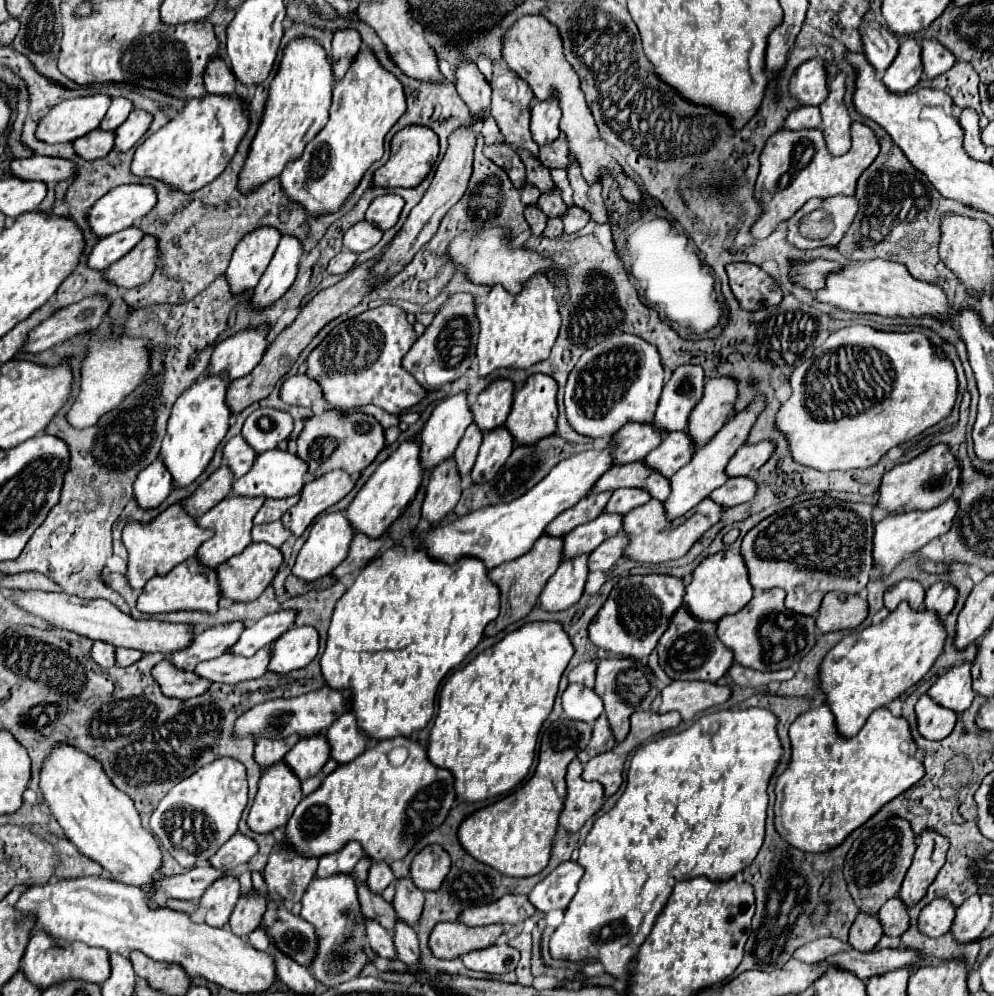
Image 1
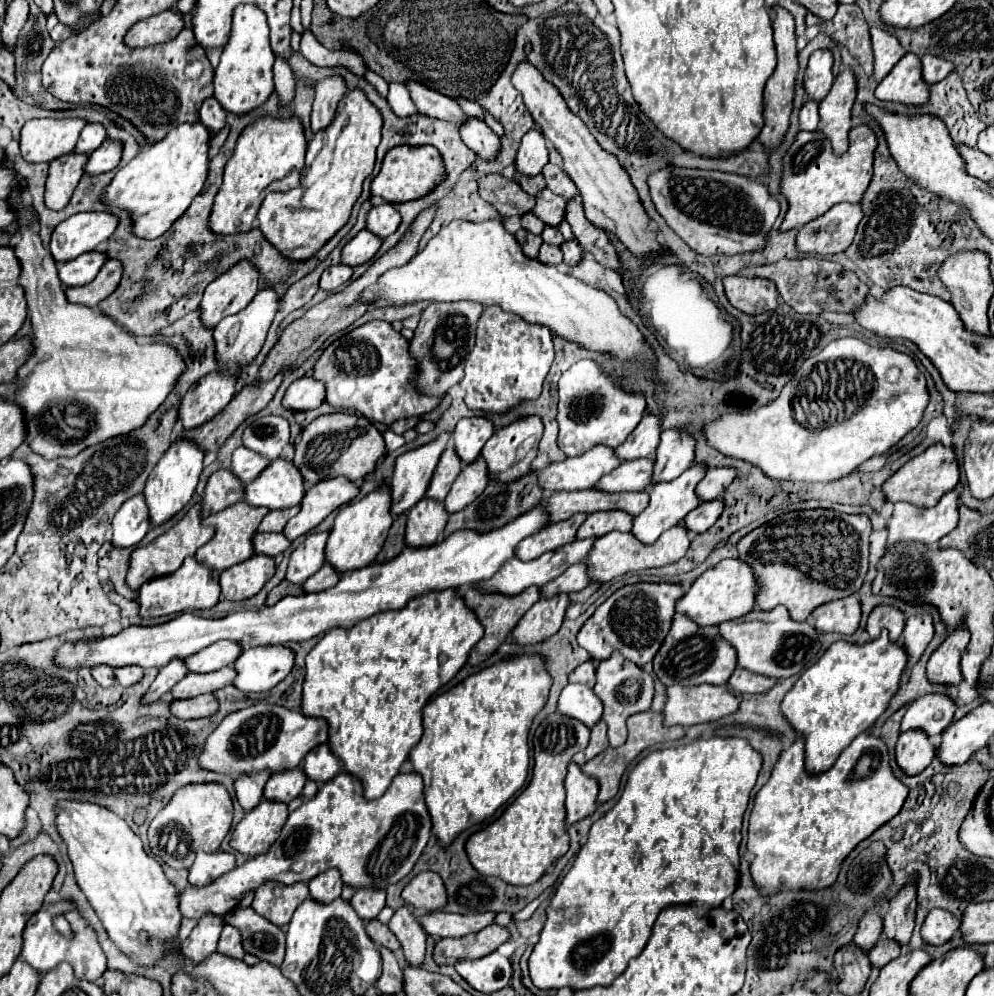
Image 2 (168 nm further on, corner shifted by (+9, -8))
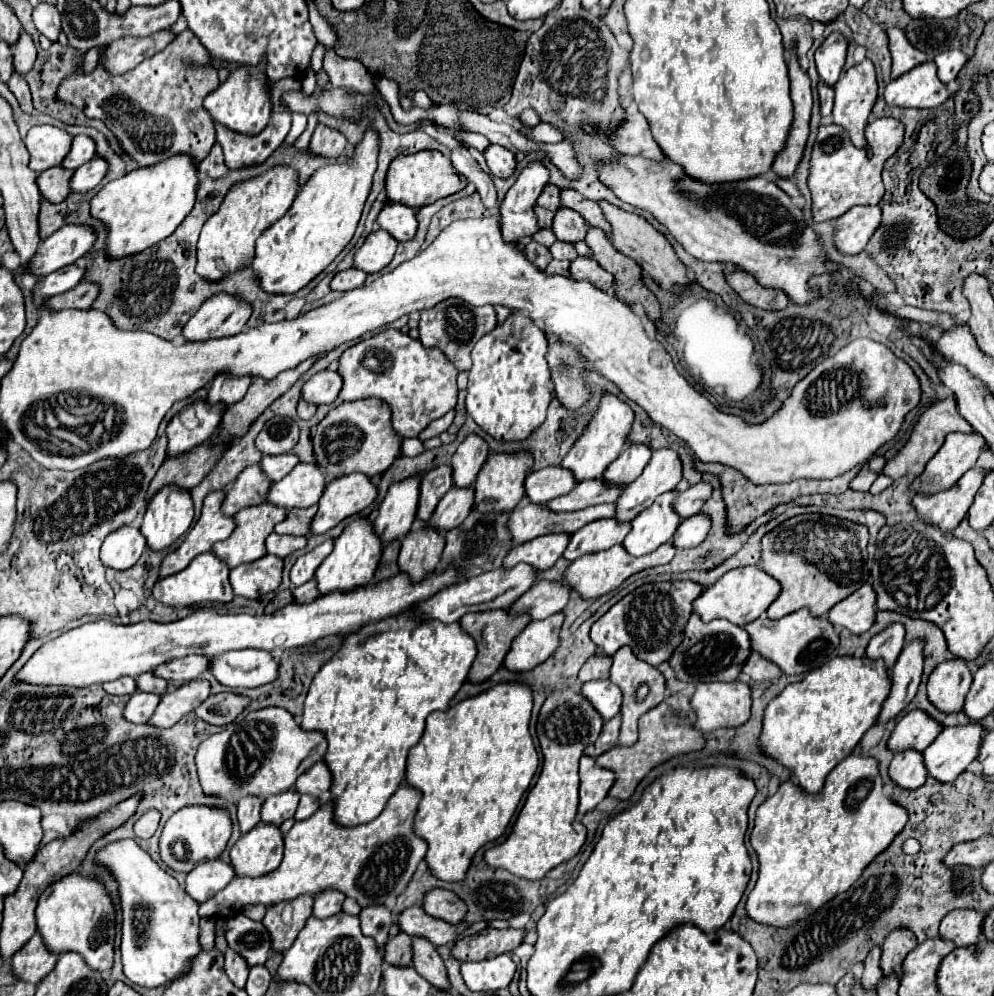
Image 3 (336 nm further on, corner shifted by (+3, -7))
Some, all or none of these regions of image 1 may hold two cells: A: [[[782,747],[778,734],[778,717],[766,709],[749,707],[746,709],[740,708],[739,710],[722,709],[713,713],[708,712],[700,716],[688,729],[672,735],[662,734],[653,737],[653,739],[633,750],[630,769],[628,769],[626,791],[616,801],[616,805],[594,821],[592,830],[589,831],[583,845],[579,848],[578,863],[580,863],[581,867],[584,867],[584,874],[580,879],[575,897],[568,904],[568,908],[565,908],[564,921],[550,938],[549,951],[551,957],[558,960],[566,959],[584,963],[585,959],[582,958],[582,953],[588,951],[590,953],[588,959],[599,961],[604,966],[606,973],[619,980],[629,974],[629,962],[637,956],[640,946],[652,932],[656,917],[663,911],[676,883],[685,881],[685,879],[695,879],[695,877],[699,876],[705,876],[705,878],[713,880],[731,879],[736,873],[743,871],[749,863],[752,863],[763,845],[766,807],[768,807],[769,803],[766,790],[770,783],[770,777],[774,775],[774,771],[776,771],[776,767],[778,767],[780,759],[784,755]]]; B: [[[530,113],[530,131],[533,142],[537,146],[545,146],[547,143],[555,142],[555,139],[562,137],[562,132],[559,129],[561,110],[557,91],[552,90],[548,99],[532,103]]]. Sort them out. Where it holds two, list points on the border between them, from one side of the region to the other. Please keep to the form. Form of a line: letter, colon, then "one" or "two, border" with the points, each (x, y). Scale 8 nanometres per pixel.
A: one
B: one

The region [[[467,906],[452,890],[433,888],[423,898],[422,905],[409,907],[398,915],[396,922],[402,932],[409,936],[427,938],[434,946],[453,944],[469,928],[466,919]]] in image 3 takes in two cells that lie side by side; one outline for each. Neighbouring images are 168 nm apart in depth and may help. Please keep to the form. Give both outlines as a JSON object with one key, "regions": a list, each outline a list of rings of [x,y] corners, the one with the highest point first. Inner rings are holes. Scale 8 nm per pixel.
{"regions":[[[[433,888],[423,898],[422,908],[425,913],[446,922],[462,922],[466,919],[467,906],[452,890]]],[[[422,905],[409,907],[401,912],[396,919],[402,932],[409,936],[427,938],[434,946],[453,944],[461,934],[469,928],[467,921],[446,922],[442,918],[435,918],[423,911]]]]}

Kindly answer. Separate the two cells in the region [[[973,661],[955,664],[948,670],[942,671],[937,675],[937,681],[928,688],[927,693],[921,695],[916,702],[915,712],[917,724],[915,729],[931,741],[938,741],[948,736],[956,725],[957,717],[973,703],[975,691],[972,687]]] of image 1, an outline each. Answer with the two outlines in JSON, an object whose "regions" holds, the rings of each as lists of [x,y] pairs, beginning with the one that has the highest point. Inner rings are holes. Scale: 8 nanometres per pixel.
{"regions":[[[[973,661],[963,662],[939,673],[937,681],[927,690],[929,698],[956,714],[962,714],[973,703],[975,696],[972,666]]],[[[923,694],[915,706],[917,724],[915,729],[931,741],[938,741],[948,736],[956,725],[959,714],[933,702],[929,695]]]]}

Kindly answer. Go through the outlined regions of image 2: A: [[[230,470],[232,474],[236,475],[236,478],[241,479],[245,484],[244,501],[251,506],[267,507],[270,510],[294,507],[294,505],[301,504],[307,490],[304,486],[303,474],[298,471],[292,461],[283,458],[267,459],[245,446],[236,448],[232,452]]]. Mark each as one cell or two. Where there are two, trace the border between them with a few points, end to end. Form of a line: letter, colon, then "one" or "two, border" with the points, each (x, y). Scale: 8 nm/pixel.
A: two, border (272, 460), (253, 479), (245, 484)

